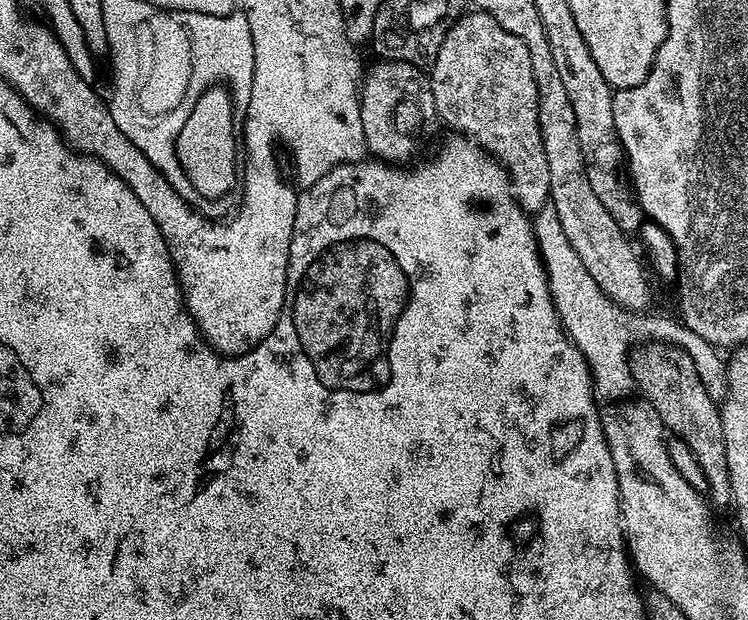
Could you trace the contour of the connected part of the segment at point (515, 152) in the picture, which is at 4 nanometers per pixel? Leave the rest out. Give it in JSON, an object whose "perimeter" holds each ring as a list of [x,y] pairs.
{"perimeter":[[[479,10],[465,11],[464,15],[452,25],[452,29],[443,33],[444,41],[438,50],[438,54],[432,58],[430,65],[430,79],[432,81],[432,93],[434,94],[434,106],[436,107],[437,117],[445,120],[450,127],[464,138],[471,138],[479,143],[480,147],[488,153],[489,156],[496,159],[508,174],[508,179],[512,181],[512,193],[516,195],[516,200],[521,208],[529,214],[535,214],[540,211],[543,204],[549,203],[550,197],[550,170],[546,166],[546,150],[542,150],[542,134],[540,133],[540,123],[538,122],[538,86],[534,82],[534,66],[532,65],[532,55],[522,42],[514,34],[510,34],[500,23],[490,14]]]}

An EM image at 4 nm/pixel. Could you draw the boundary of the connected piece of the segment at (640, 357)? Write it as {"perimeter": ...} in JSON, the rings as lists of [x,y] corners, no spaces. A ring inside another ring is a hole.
{"perimeter":[[[655,343],[648,344],[645,348],[637,347],[631,353],[632,383],[638,392],[640,388],[639,395],[652,405],[665,429],[671,435],[673,432],[696,459],[696,464],[708,483],[706,492],[711,503],[727,505],[732,498],[730,470],[726,470],[726,442],[722,435],[722,418],[717,401],[712,401],[715,400],[713,393],[700,381],[694,362],[683,350],[671,344]]]}

